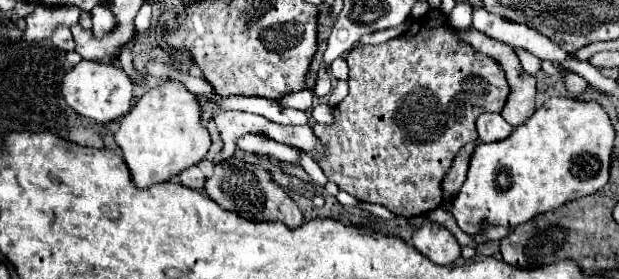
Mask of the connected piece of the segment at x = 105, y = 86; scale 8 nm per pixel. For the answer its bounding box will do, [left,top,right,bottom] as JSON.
[62,60,132,124]

